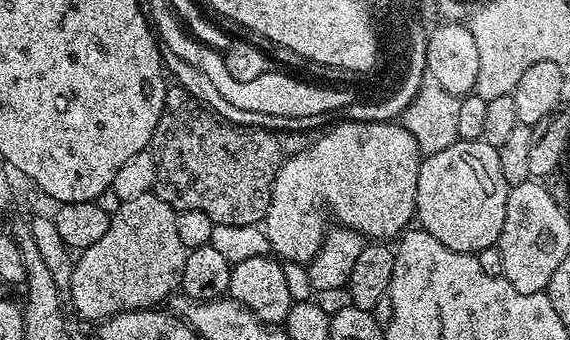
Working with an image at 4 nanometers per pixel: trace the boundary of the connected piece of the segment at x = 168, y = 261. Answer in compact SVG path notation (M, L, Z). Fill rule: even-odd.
M151 192L136 196L135 199L128 199L121 201L119 210L110 216L110 223L108 224L108 232L104 232L104 236L100 240L96 240L96 244L92 244L92 248L81 251L77 255L78 263L70 270L70 298L68 294L68 302L74 305L74 310L82 318L87 318L93 324L101 324L110 318L113 314L123 314L125 310L144 310L147 308L157 307L162 304L162 301L169 296L173 290L179 289L182 281L182 269L186 263L187 248L180 241L180 235L176 229L176 220L178 219L178 211L172 209L168 204L164 204L164 200L160 200L158 195Z

